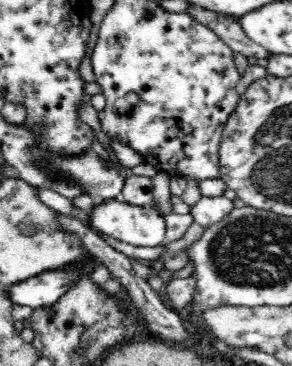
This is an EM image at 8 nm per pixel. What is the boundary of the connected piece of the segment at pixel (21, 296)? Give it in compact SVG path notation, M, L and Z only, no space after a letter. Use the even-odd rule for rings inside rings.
M70 269L48 271L22 282L8 284L5 294L12 304L33 309L54 305L75 279L76 273Z

